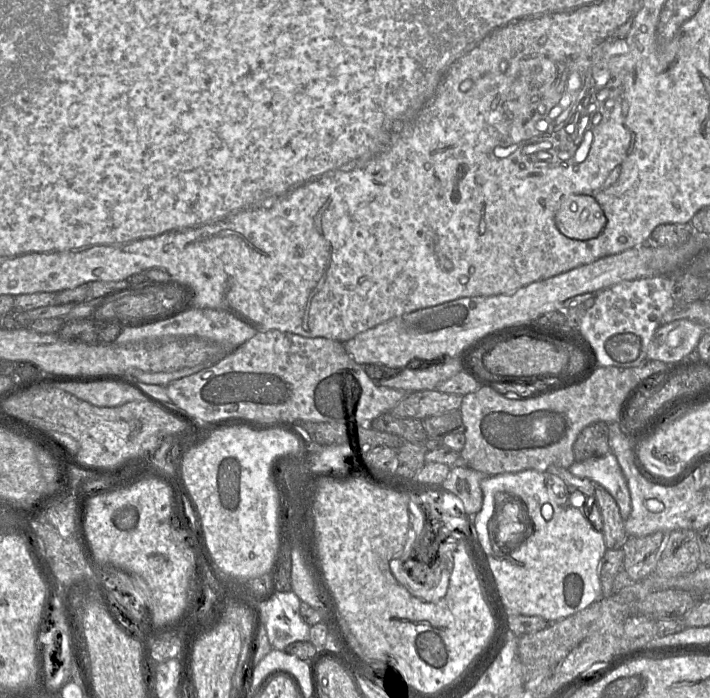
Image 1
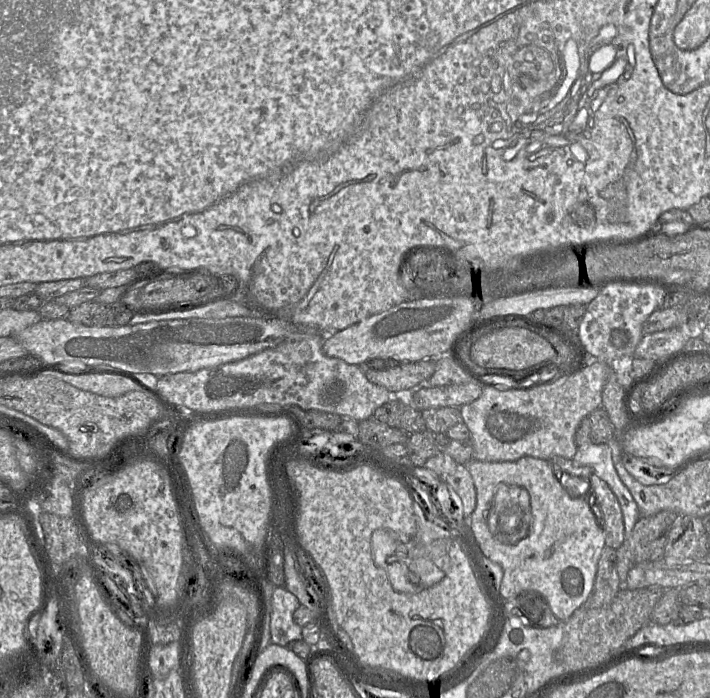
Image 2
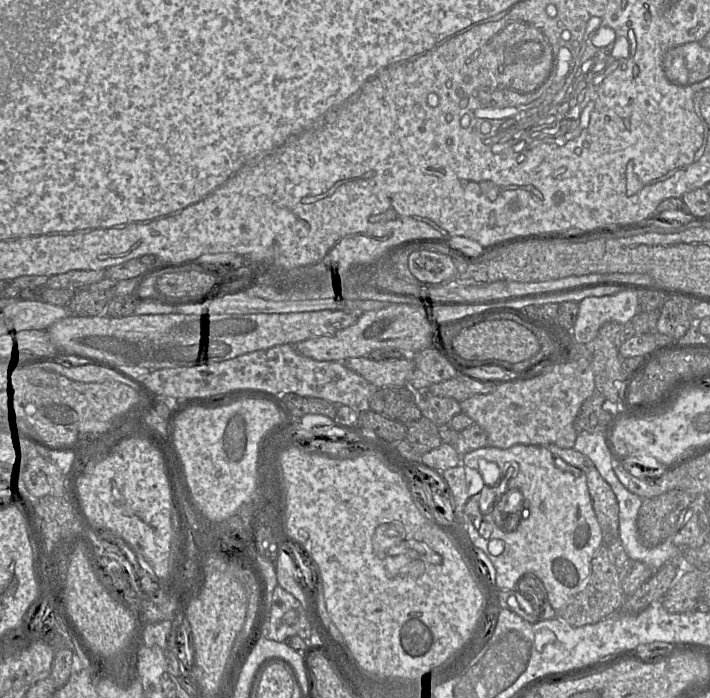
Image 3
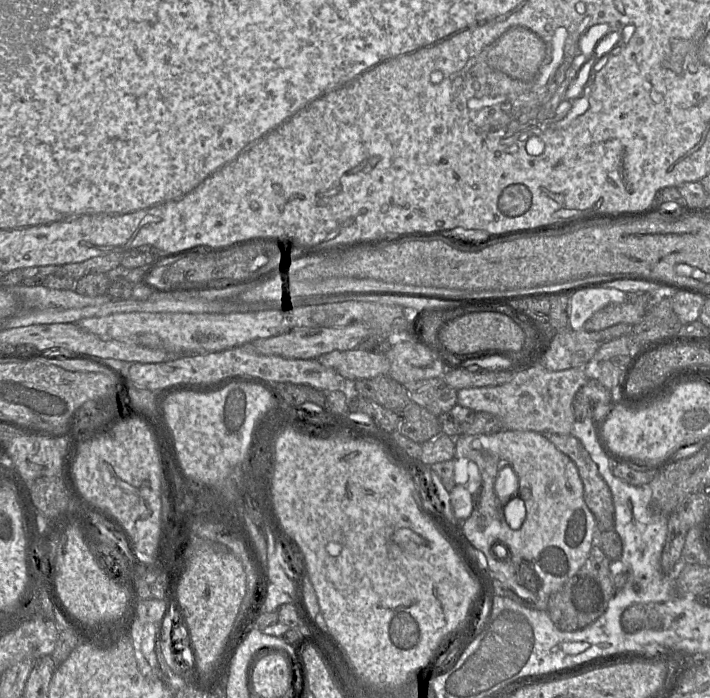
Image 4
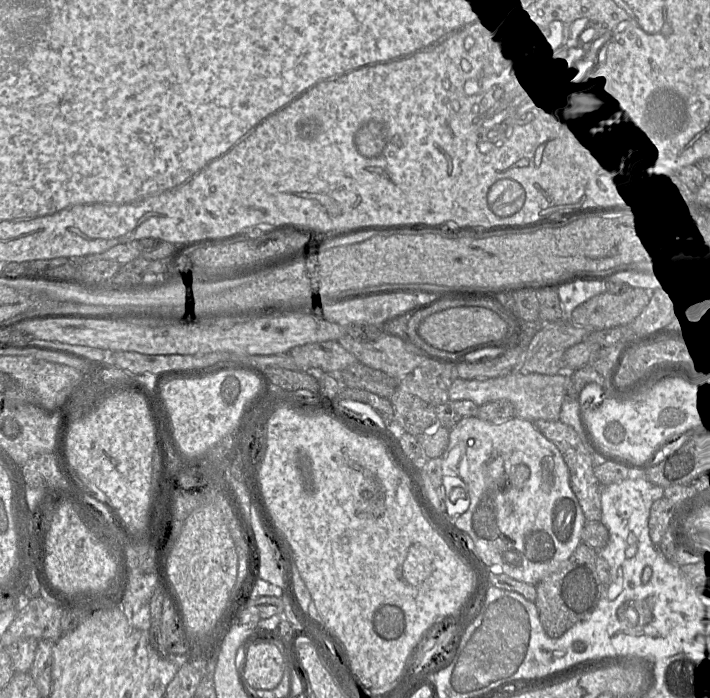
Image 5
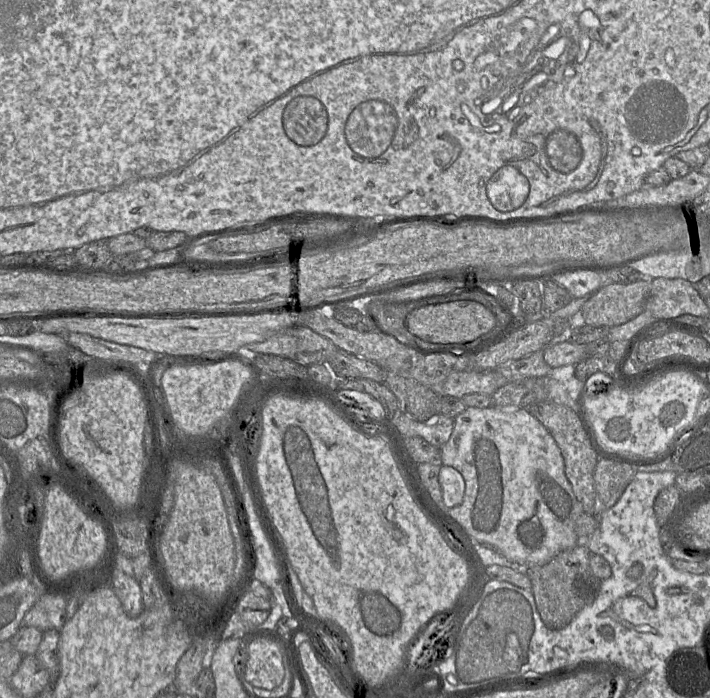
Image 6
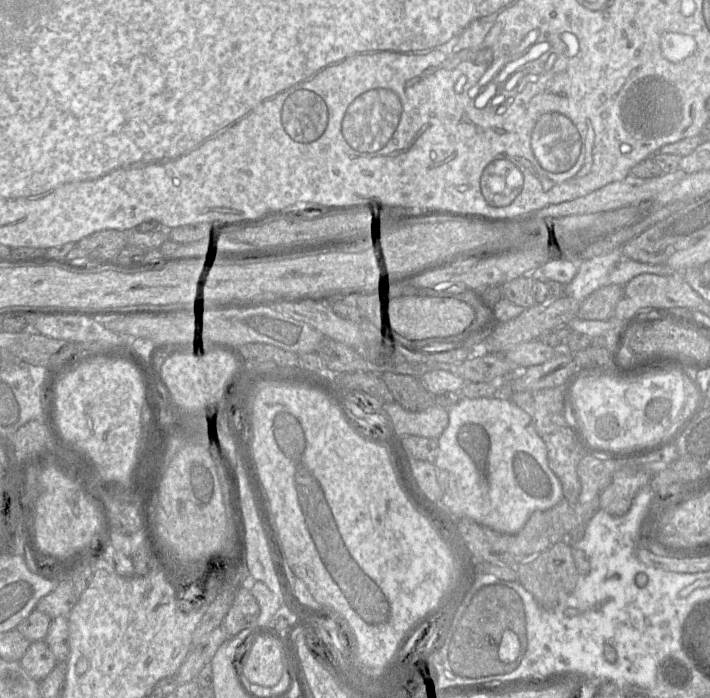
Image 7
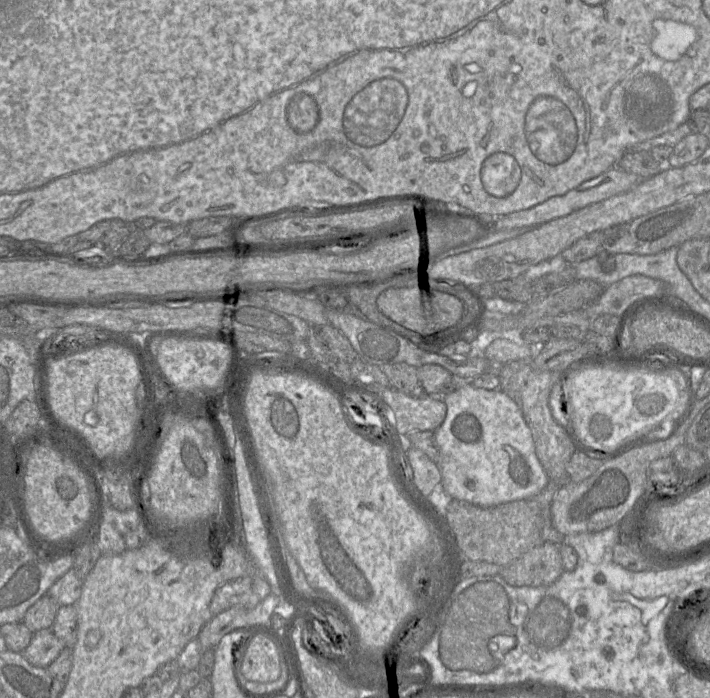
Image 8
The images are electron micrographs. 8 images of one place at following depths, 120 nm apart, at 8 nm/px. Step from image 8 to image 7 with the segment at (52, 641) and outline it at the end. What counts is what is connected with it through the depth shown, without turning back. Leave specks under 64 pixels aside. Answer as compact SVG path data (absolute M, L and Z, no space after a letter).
M45 640L31 642L20 664L34 680L41 682L56 666L57 661Z

